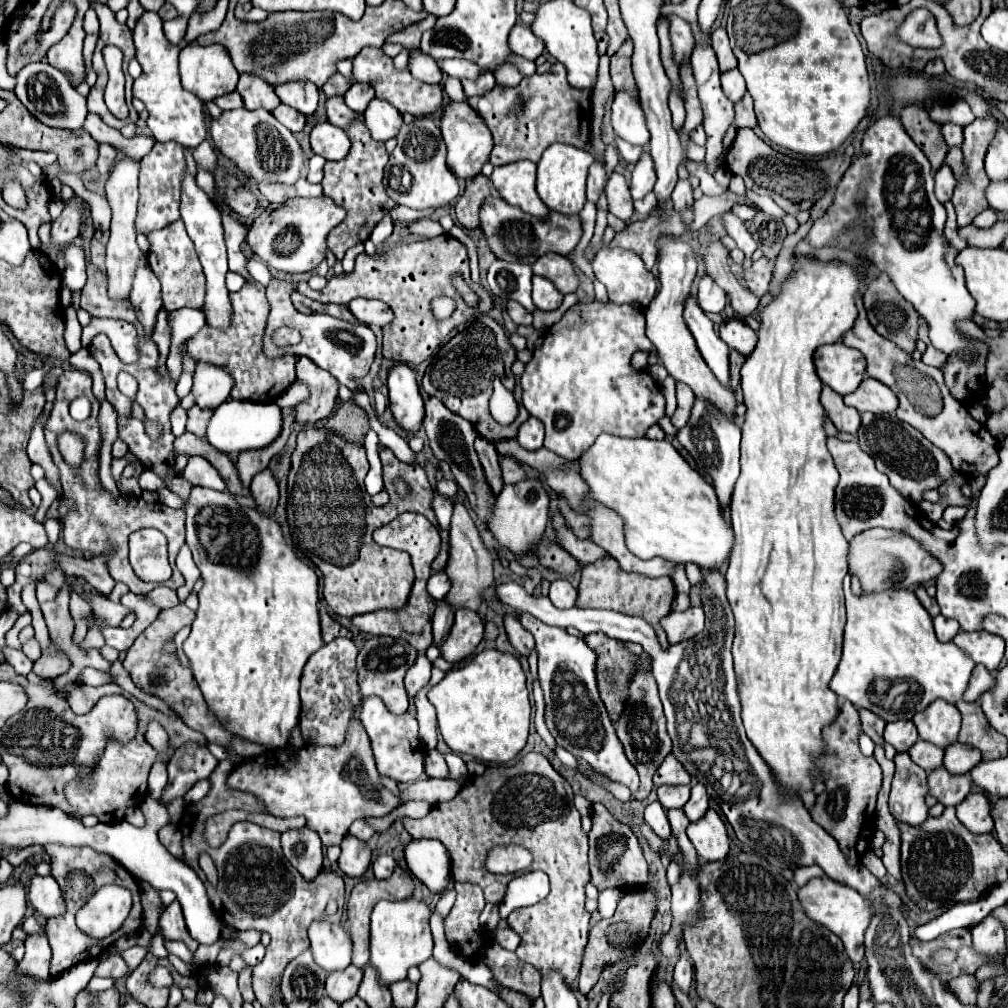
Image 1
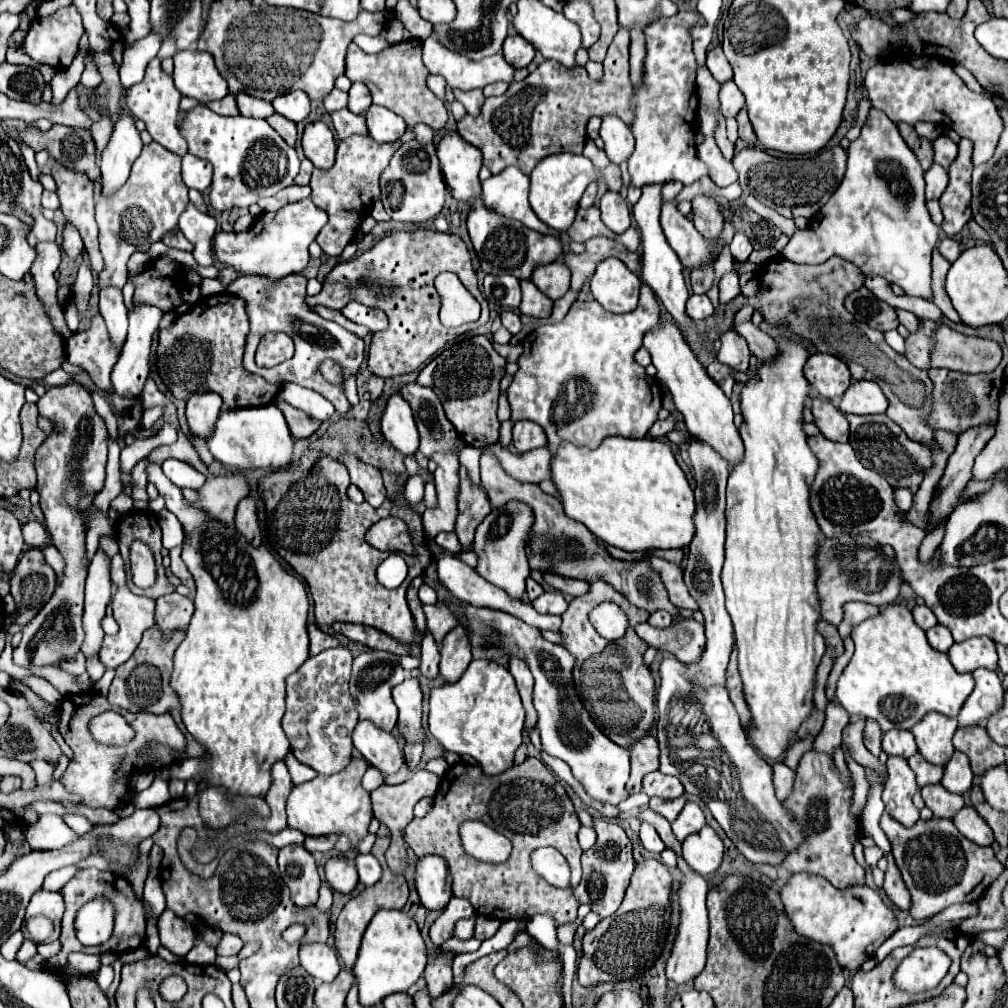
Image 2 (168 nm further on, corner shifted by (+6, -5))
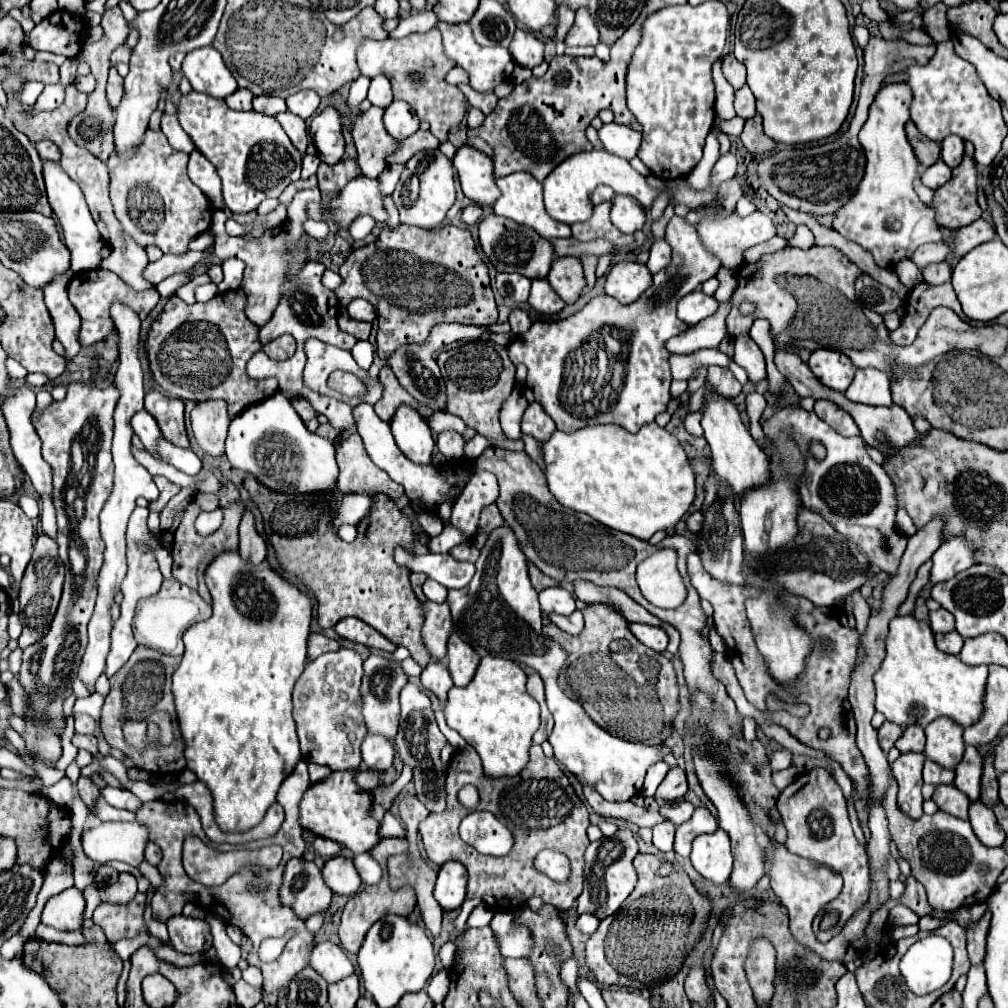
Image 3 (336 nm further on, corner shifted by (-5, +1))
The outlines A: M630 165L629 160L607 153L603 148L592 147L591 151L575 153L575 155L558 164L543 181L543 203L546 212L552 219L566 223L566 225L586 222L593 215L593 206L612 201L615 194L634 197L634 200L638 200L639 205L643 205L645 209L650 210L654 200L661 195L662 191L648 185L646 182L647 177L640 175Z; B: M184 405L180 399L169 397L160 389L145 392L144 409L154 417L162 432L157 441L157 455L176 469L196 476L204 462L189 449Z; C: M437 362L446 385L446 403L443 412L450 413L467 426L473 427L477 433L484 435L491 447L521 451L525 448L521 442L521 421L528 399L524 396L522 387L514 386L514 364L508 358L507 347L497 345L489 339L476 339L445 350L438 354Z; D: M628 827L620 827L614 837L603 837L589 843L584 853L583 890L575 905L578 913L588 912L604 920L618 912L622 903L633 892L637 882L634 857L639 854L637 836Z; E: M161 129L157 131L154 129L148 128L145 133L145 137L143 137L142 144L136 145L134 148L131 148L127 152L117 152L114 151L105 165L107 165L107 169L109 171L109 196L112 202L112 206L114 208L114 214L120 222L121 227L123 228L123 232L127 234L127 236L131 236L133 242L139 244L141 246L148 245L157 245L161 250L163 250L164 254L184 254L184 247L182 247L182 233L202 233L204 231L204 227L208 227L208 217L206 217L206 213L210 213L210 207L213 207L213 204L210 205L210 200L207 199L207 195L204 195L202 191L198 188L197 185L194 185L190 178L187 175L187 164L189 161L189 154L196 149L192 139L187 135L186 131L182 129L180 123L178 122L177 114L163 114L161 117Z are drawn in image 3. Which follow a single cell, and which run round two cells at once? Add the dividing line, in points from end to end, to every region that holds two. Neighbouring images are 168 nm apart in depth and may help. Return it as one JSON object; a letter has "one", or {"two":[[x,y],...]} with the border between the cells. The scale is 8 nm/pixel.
{"A":{"two":[[615,193],[608,185],[600,184],[590,195],[593,205]]},"B":{"two":[[162,436],[178,446],[188,448]]},"C":{"two":[[515,386],[500,405],[498,415],[504,434],[509,438],[519,439]]},"D":"one","E":{"two":[[161,129],[171,146],[188,154]]}}

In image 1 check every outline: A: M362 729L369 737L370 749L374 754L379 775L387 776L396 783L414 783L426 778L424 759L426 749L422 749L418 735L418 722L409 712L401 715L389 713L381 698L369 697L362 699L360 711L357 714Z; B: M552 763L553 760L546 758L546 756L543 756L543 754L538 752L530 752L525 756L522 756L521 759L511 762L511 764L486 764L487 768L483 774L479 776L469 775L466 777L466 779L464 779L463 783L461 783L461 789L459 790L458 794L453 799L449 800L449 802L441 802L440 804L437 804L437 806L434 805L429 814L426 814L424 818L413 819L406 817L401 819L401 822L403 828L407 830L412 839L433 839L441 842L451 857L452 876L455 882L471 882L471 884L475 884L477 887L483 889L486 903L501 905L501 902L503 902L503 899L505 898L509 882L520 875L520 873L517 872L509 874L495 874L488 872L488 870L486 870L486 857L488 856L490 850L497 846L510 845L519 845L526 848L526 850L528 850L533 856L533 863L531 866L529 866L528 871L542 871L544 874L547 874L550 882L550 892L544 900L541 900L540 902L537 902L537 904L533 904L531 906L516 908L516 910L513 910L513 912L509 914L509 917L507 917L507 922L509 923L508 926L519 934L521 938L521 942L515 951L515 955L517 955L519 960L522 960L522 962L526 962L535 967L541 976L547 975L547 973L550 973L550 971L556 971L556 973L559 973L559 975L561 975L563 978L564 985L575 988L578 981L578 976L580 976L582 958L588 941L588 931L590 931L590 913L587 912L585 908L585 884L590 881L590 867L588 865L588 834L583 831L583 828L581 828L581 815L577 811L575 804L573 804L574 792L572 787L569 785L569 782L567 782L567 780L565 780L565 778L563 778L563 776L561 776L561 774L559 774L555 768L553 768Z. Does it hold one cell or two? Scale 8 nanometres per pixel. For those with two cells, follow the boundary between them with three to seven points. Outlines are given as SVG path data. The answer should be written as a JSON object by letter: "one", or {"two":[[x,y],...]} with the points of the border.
{"A":"one","B":"one"}

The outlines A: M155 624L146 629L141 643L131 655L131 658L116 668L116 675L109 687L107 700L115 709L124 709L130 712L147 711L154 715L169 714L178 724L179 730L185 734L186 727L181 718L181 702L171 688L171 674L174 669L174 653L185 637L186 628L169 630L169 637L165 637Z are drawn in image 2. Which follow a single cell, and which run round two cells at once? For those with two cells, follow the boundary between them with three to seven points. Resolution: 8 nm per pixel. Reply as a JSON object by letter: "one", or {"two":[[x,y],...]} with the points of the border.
{"A":"one"}

